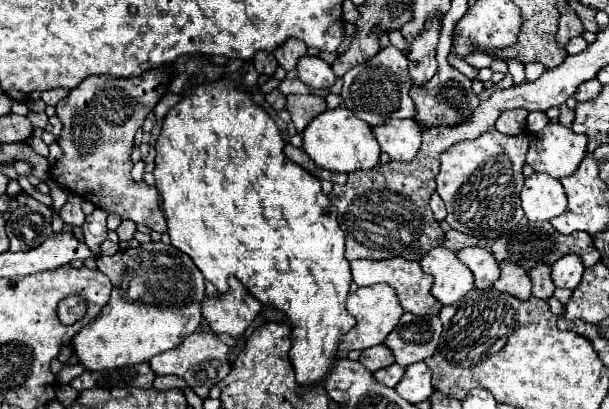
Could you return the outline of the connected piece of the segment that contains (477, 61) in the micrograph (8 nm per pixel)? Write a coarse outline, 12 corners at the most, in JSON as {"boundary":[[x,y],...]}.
{"boundary":[[484,52],[468,55],[465,61],[481,69],[491,64],[492,58]]}

